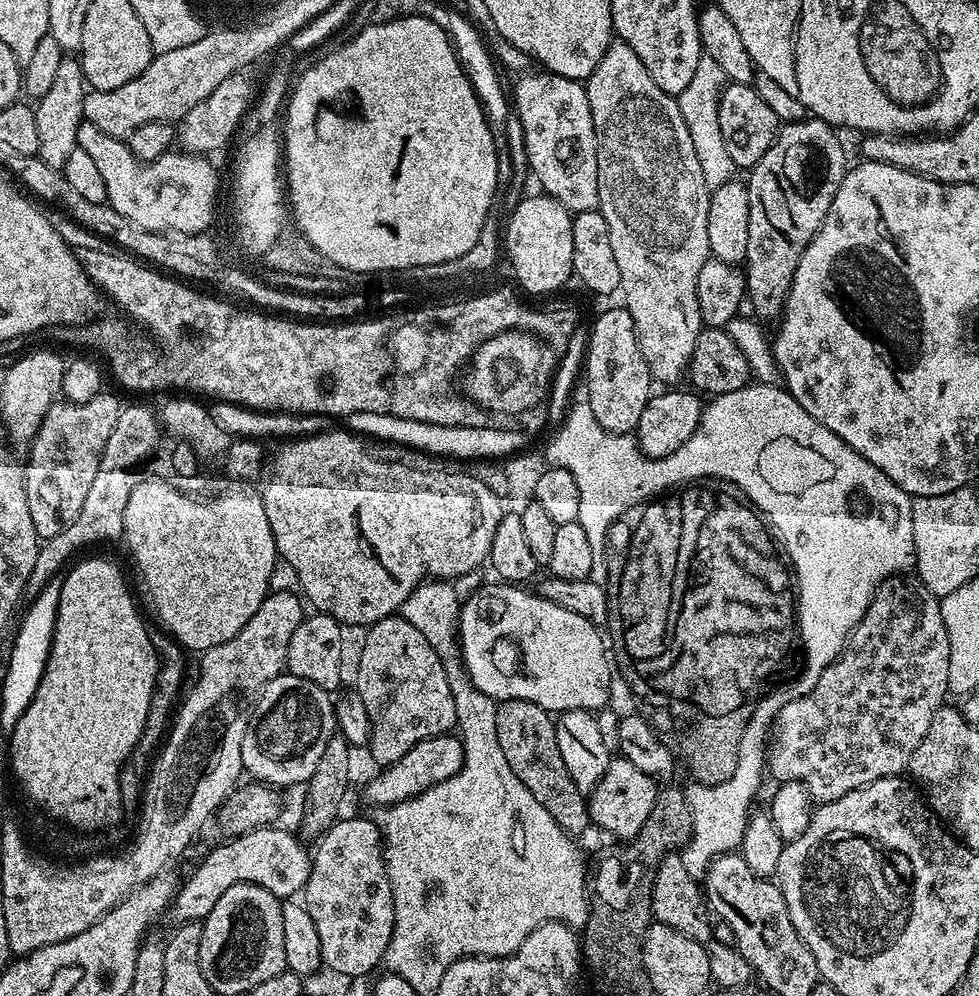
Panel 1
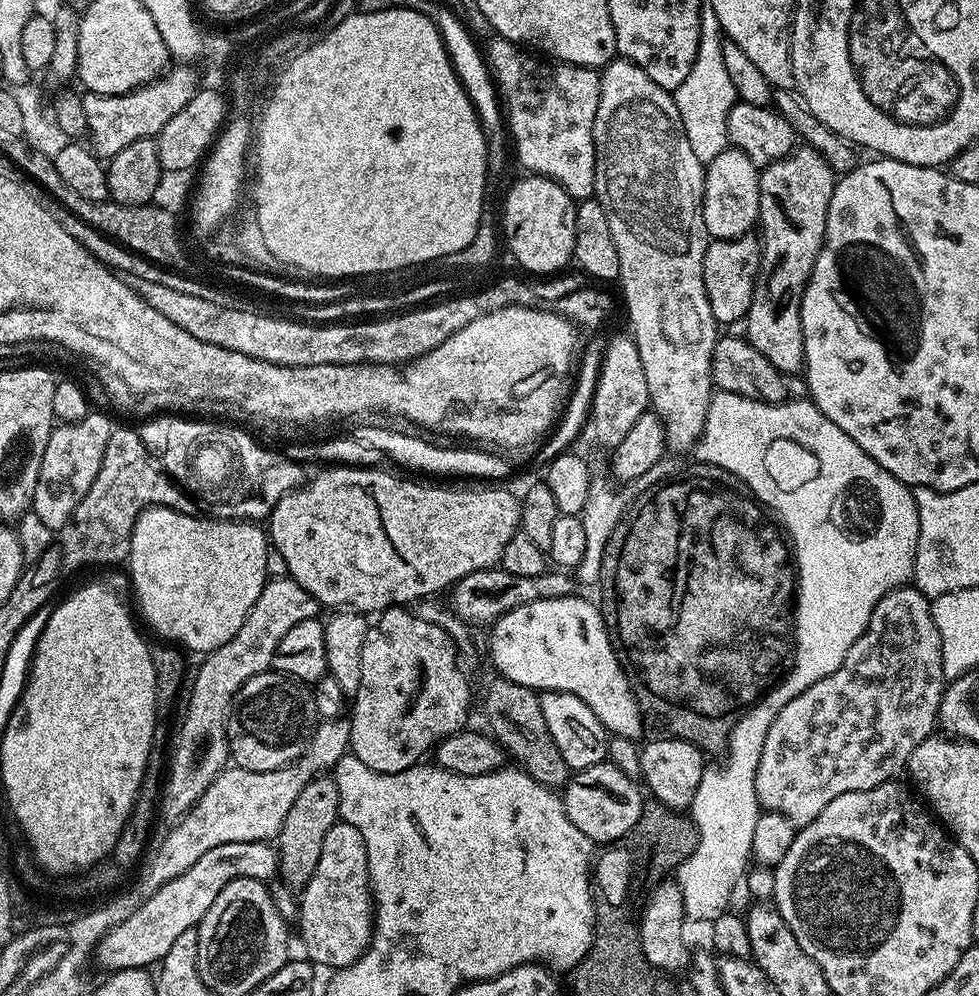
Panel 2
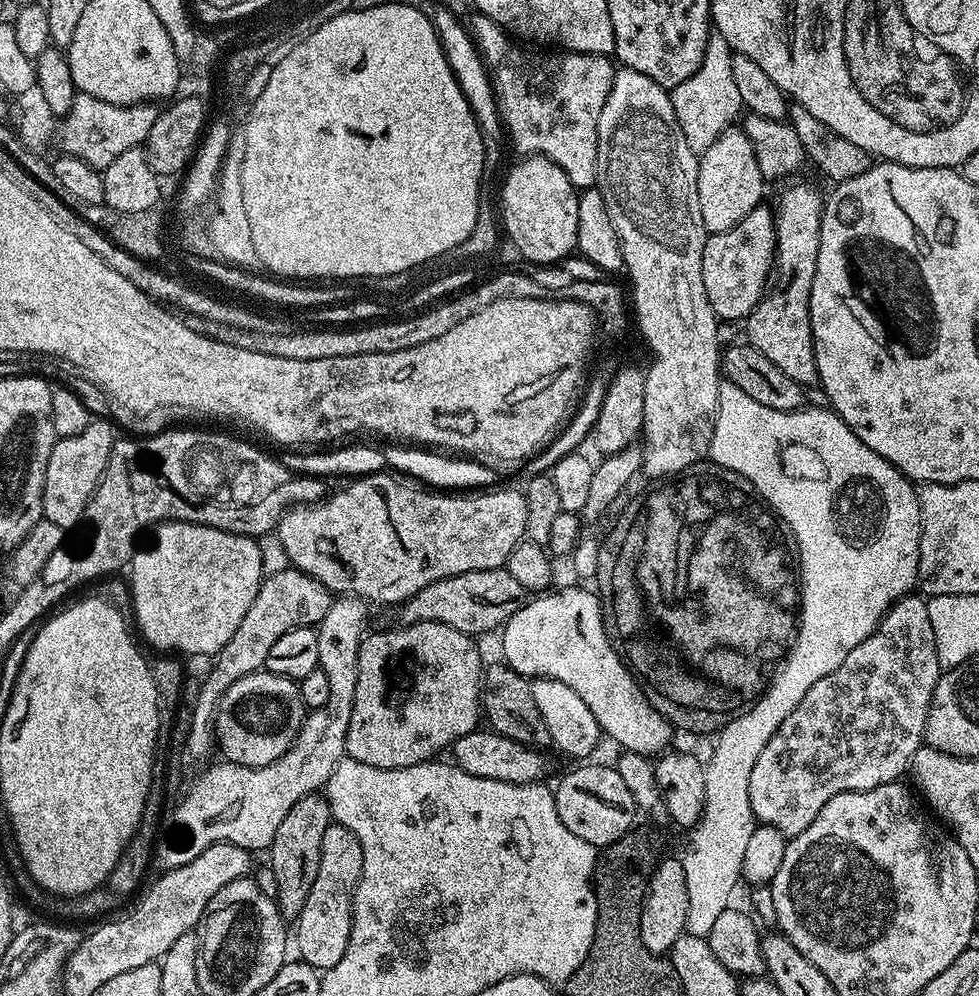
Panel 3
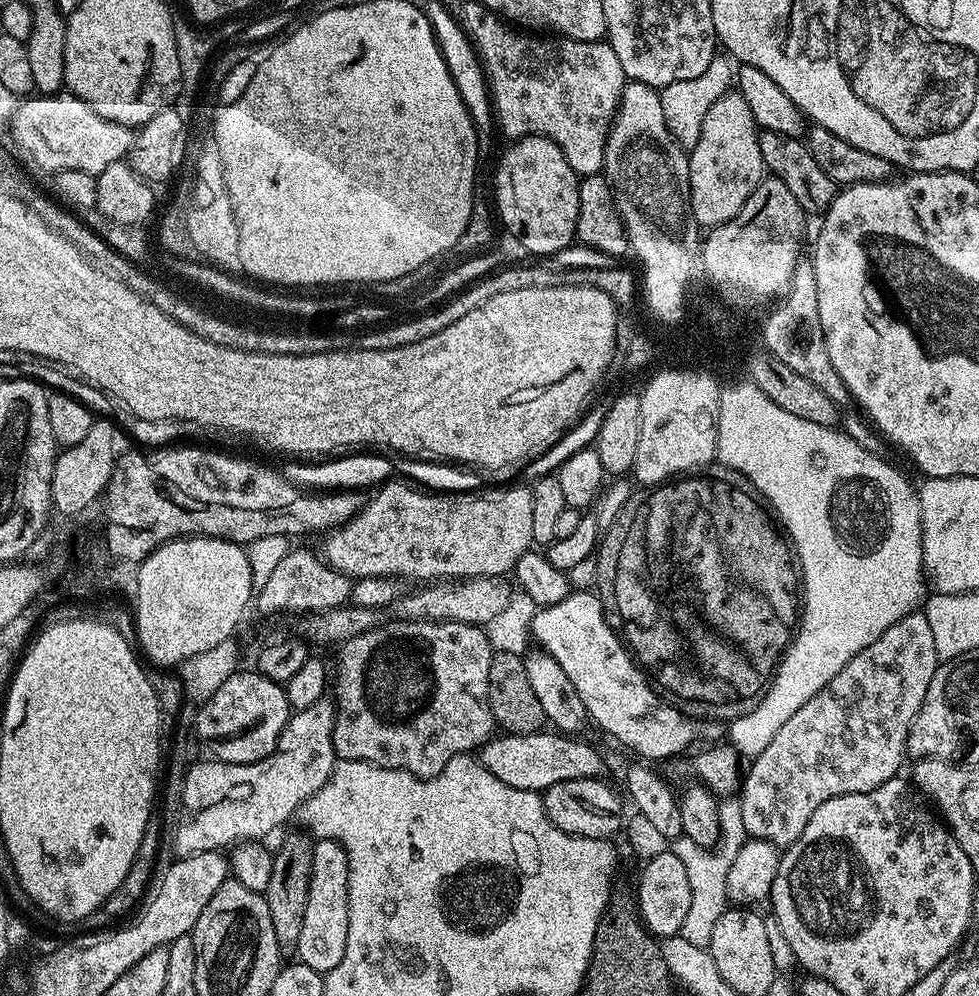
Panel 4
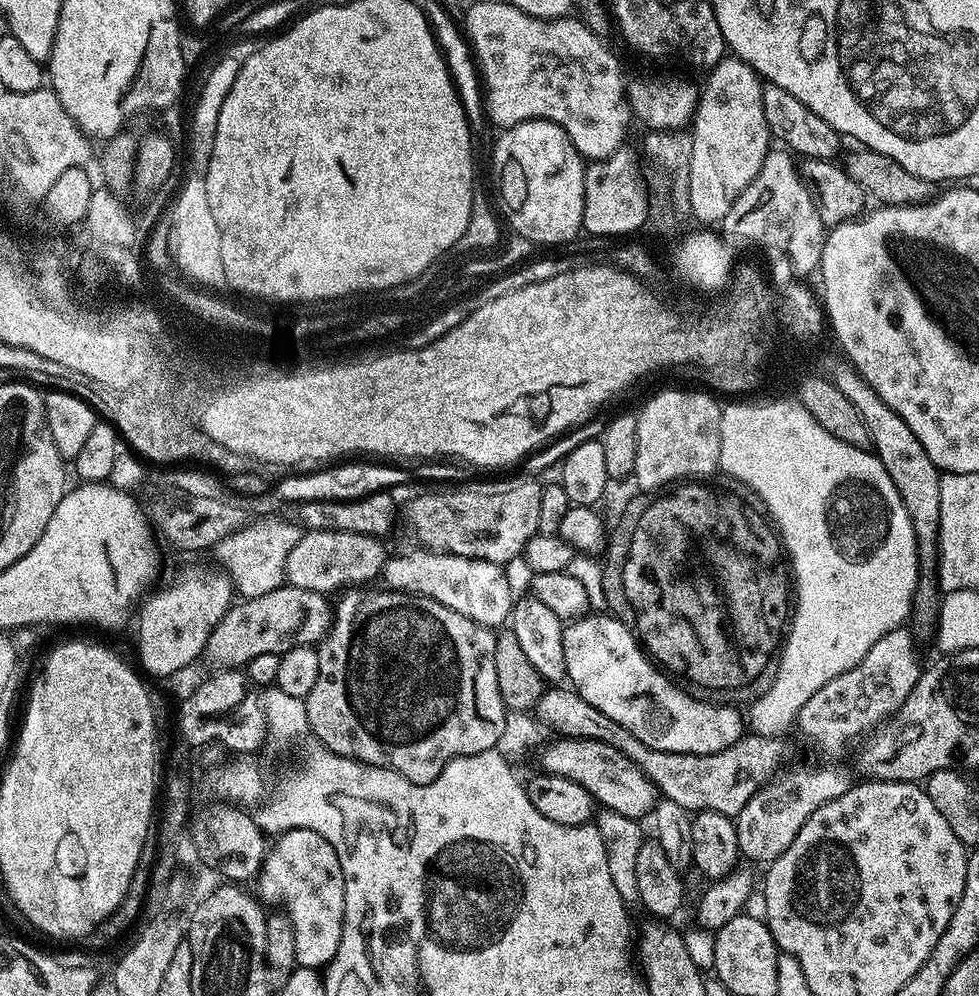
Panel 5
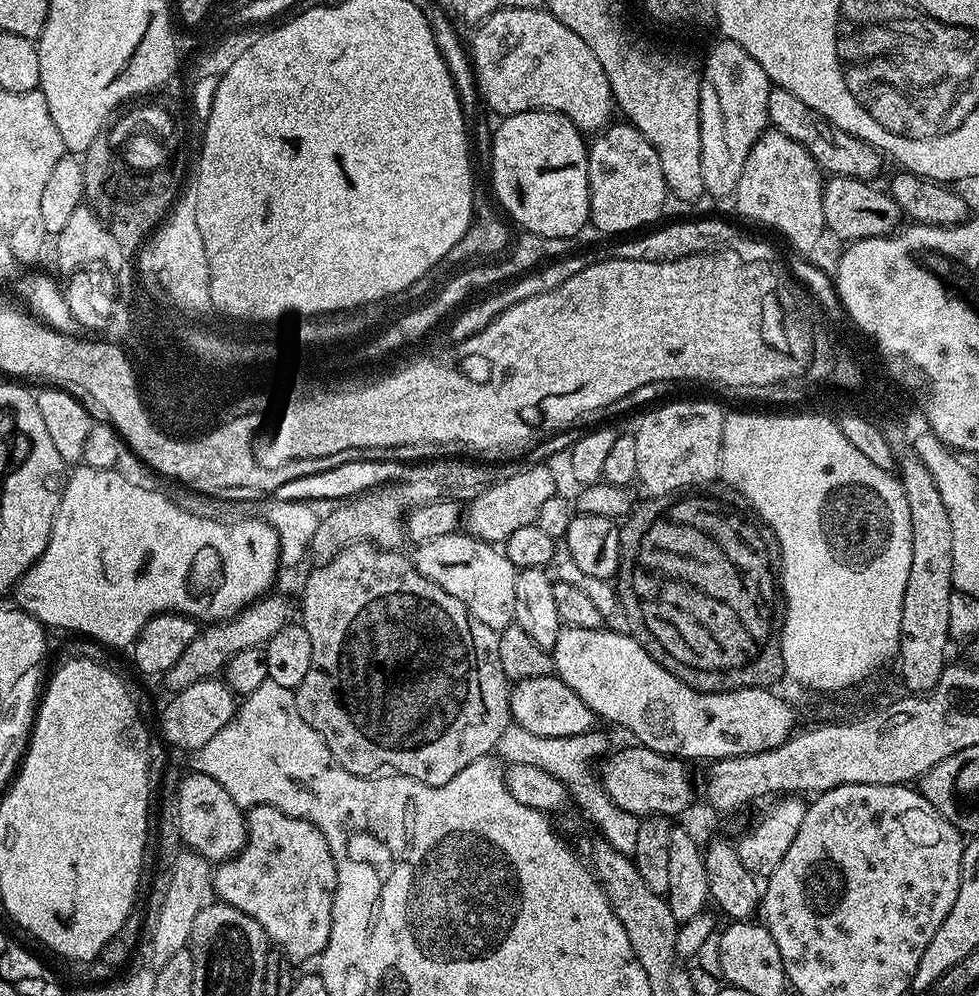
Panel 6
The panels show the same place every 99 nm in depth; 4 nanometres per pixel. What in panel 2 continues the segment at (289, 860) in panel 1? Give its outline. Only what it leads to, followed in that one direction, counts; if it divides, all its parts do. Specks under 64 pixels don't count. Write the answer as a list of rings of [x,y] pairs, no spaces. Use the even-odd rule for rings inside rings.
[[[244,841],[226,842],[225,845],[215,846],[214,849],[206,851],[206,854],[202,855],[198,862],[194,862],[194,866],[190,866],[190,870],[186,870],[186,874],[178,874],[178,878],[166,882],[157,892],[150,894],[145,900],[139,901],[134,914],[130,914],[130,918],[126,918],[126,922],[120,922],[118,926],[114,926],[107,932],[96,943],[95,963],[98,962],[102,967],[108,968],[109,973],[127,968],[148,968],[159,965],[160,959],[166,954],[166,950],[170,950],[170,946],[174,946],[178,934],[199,925],[200,919],[206,914],[206,910],[210,910],[210,906],[214,906],[214,898],[218,898],[218,894],[222,894],[222,890],[231,880],[254,878],[268,882],[277,875],[277,872],[278,857],[276,849],[271,843]]]

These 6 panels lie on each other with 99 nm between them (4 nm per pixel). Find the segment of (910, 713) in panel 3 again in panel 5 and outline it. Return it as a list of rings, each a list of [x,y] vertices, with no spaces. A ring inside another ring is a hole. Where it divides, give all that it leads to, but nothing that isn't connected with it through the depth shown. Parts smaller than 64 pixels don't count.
[[[904,626],[884,634],[874,646],[870,647],[870,650],[866,651],[862,662],[858,662],[853,668],[846,670],[846,674],[838,674],[838,678],[830,678],[830,682],[826,682],[826,686],[822,686],[822,690],[818,690],[818,694],[814,694],[814,698],[810,698],[810,702],[806,702],[806,706],[802,706],[802,710],[796,715],[795,727],[800,728],[801,734],[822,755],[842,755],[856,739],[859,741],[861,738],[867,737],[875,732],[884,721],[891,720],[902,706],[902,702],[906,702],[906,698],[910,698],[910,690],[914,690],[922,671],[920,656],[916,653],[916,643],[918,643],[917,637]],[[808,764],[805,768],[788,768],[772,777],[767,784],[763,784],[742,806],[742,810],[734,817],[738,846],[741,857],[753,865],[767,866],[778,859],[785,850],[798,838],[798,830],[806,826],[810,814],[818,810],[826,802],[834,798],[842,798],[846,790],[852,787],[853,777],[848,777],[848,772],[840,764]]]

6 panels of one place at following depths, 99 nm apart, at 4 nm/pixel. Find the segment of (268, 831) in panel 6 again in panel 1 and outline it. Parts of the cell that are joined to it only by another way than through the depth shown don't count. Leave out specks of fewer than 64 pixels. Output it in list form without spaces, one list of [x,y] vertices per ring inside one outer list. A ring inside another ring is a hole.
[[[337,819],[336,823],[319,837],[317,844],[320,845],[317,846],[316,852],[314,848],[311,853],[312,869],[302,893],[302,903],[318,930],[323,967],[337,972],[340,976],[364,978],[367,972],[381,967],[386,946],[390,946],[390,938],[394,934],[394,898],[384,865],[382,833],[377,821],[344,819]]]

